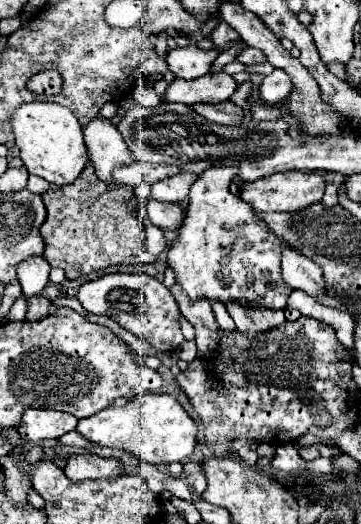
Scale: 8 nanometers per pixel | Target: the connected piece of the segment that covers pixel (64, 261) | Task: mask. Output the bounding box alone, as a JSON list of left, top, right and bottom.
[40,164,156,280]

